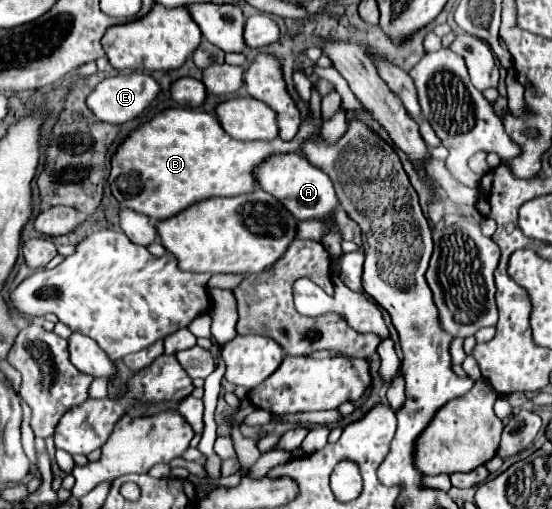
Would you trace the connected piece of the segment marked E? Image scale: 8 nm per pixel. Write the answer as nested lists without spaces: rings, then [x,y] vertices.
[[[134,71],[134,73],[114,75],[114,77],[100,81],[98,87],[88,95],[86,103],[100,121],[122,125],[132,119],[138,119],[142,115],[142,111],[152,105],[152,101],[158,97],[158,93],[160,93],[160,85],[156,83],[156,79],[152,75]]]

